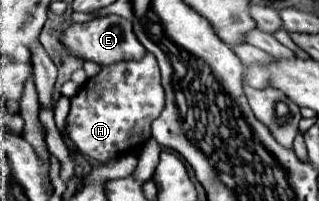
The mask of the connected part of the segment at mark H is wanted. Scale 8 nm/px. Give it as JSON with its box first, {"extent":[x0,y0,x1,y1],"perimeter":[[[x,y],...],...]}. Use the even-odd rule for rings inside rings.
{"extent":[67,53,165,163],"perimeter":[[[145,53],[143,59],[133,63],[115,63],[113,67],[101,67],[101,71],[87,79],[87,83],[71,97],[71,111],[67,115],[67,131],[69,137],[77,143],[77,147],[87,153],[89,157],[107,163],[109,159],[117,159],[121,155],[137,153],[151,139],[151,123],[161,115],[165,105],[165,93],[161,87],[161,73],[157,67],[157,59]]]}

